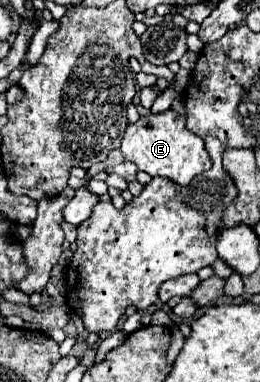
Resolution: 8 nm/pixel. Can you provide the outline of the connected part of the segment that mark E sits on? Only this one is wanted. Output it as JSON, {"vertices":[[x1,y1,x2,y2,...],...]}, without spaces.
{"vertices":[[166,109,162,113,150,113,140,117,136,123,130,123,122,137,120,151,124,153,126,161,136,163,140,171,146,171,152,177,154,175,168,177,178,185,188,185,198,173,210,169,212,165,202,139,190,133,186,129,184,115,172,109]]}

